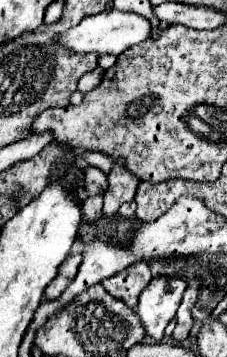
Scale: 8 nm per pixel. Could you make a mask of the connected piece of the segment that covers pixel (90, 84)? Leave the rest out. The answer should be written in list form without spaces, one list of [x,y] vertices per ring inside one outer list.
[[[96,68],[96,70],[88,72],[88,74],[84,74],[84,78],[80,78],[80,82],[78,82],[78,90],[80,90],[82,94],[94,90],[94,88],[102,82],[102,74],[104,74],[104,72],[102,72],[100,68]]]

